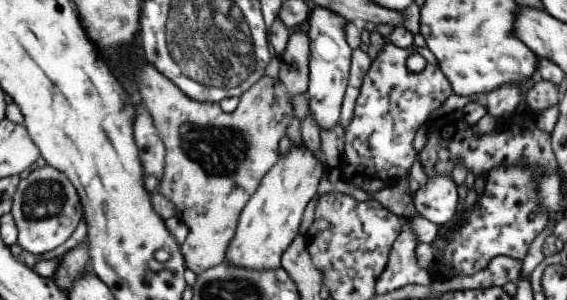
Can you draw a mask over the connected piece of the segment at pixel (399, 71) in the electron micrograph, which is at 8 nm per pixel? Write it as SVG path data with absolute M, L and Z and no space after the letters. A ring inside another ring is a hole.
M391 43L383 46L364 76L350 124L343 128L344 149L342 162L338 168L349 189L355 189L362 197L372 197L376 191L391 187L408 173L410 174L414 160L416 160L416 151L412 145L416 131L424 124L430 125L430 115L453 94L450 82L440 71L438 60L428 48L418 46L418 54L426 59L424 70L418 73L408 70L407 59L414 53L416 53L414 45L409 48L399 48Z

